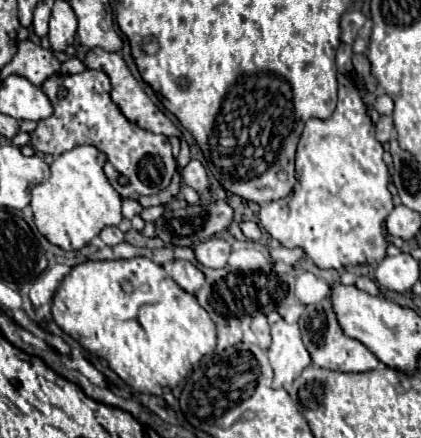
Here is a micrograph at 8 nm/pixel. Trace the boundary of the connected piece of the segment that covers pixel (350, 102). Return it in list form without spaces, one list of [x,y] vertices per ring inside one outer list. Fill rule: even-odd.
[[[339,75],[339,101],[329,119],[309,119],[299,139],[295,157],[297,183],[287,199],[261,205],[259,225],[281,245],[301,247],[309,259],[321,269],[341,269],[359,263],[379,263],[385,257],[387,241],[381,231],[381,221],[391,213],[393,201],[387,189],[389,171],[383,161],[383,147],[375,139],[375,127],[367,117],[365,103],[351,77]]]

